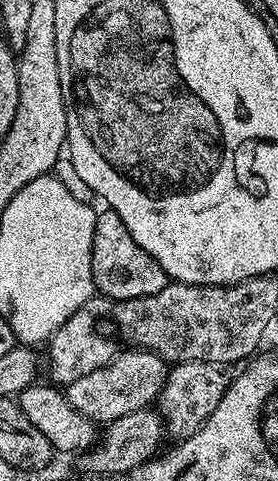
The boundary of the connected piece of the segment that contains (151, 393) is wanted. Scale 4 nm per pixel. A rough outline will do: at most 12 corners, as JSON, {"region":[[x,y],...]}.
{"region":[[128,348],[66,385],[96,423],[148,408],[168,362]]}

